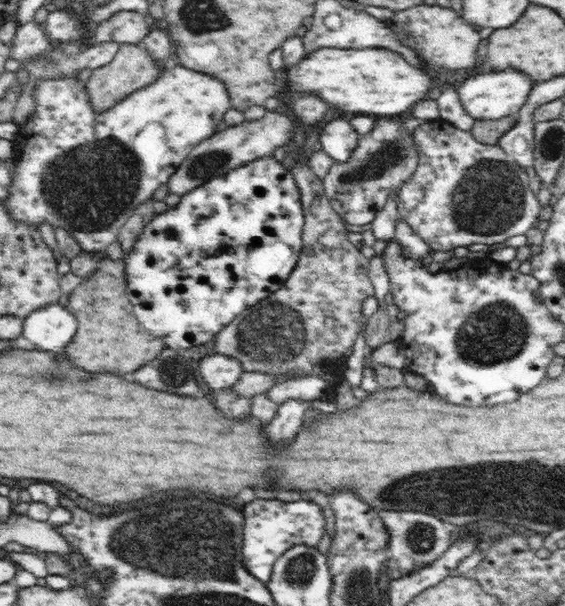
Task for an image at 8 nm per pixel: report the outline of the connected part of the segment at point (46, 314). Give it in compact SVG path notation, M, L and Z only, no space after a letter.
M53 303L23 319L21 338L41 351L63 352L76 334L77 323L66 307Z

